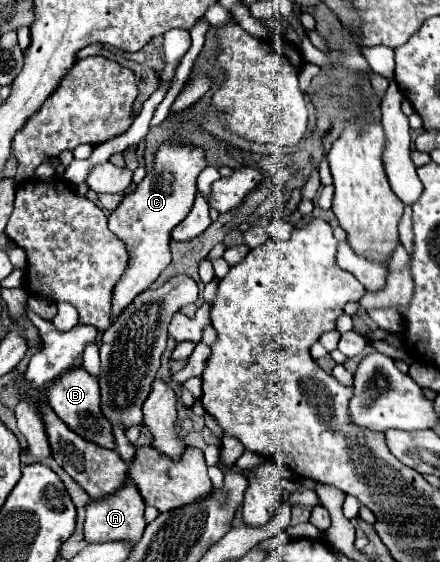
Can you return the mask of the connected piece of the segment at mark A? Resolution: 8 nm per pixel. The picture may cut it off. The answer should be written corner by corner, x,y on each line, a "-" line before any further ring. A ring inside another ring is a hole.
128,482
128,486
122,486
116,494
104,498
104,500
96,500
90,506
86,506
86,522
84,522
84,540
90,544
98,544
98,542
128,542
130,546
134,546
146,528
146,520
144,520
144,500
140,498
140,492
136,490
136,486
132,482

